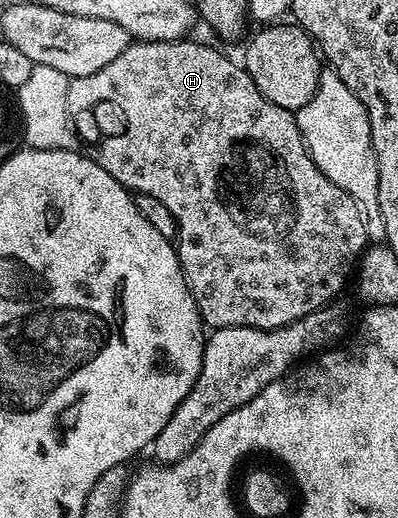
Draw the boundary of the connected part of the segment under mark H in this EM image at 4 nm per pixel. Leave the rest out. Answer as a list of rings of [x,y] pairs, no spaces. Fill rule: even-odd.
[[[133,41],[133,42],[131,42],[131,44],[130,44],[130,45],[129,45],[129,46],[128,46],[128,47],[127,47],[127,48],[126,48],[126,49],[125,49],[125,53],[121,53],[121,57],[116,57],[116,58],[115,58],[115,59],[114,59],[114,61],[109,61],[109,65],[105,65],[105,69],[97,69],[97,73],[89,73],[89,77],[77,77],[77,78],[76,78],[76,79],[71,79],[71,80],[70,80],[70,82],[68,82],[68,84],[67,84],[67,91],[66,91],[66,105],[67,105],[67,112],[68,112],[68,113],[69,113],[69,117],[70,117],[70,118],[71,118],[71,126],[72,126],[72,127],[74,127],[74,128],[75,128],[75,133],[76,133],[76,136],[78,136],[78,138],[79,138],[79,139],[80,139],[80,140],[82,140],[82,142],[83,142],[83,139],[84,139],[84,141],[85,141],[85,142],[87,142],[87,143],[88,143],[88,145],[89,145],[89,146],[91,146],[91,147],[92,147],[92,149],[91,149],[91,148],[90,148],[90,150],[91,150],[91,151],[92,151],[92,152],[93,152],[93,158],[94,158],[94,160],[95,160],[95,162],[96,162],[96,163],[99,163],[99,164],[100,164],[100,165],[102,165],[102,166],[103,166],[103,168],[104,168],[104,169],[105,169],[105,173],[109,173],[109,174],[110,174],[110,175],[112,175],[112,176],[113,176],[113,177],[114,177],[114,179],[116,179],[116,181],[117,181],[117,182],[118,182],[118,183],[120,183],[120,185],[121,185],[121,186],[122,186],[122,187],[125,187],[125,188],[128,188],[128,189],[130,189],[130,190],[131,190],[131,191],[132,191],[132,192],[135,192],[135,193],[138,193],[138,194],[140,194],[140,195],[148,195],[148,196],[149,196],[149,197],[157,197],[157,201],[161,201],[161,202],[162,202],[162,203],[164,203],[164,205],[166,205],[166,207],[167,207],[167,208],[169,208],[169,209],[170,209],[170,211],[171,211],[171,212],[172,212],[172,213],[173,213],[173,217],[174,217],[174,218],[175,218],[175,226],[176,226],[176,228],[177,228],[177,250],[178,250],[178,253],[179,253],[179,264],[180,264],[180,265],[181,265],[181,269],[182,269],[182,270],[183,270],[183,276],[184,276],[184,277],[185,277],[185,281],[186,281],[186,282],[187,282],[187,288],[188,288],[188,289],[190,289],[190,290],[191,290],[191,292],[192,292],[192,293],[193,293],[193,297],[194,297],[194,298],[195,298],[195,303],[196,303],[196,305],[197,305],[197,306],[198,306],[198,307],[199,307],[199,316],[200,316],[200,317],[202,317],[202,319],[203,319],[203,322],[204,322],[204,324],[206,324],[206,326],[207,326],[207,327],[208,327],[208,328],[211,328],[211,329],[214,329],[214,328],[217,328],[217,327],[256,327],[256,328],[257,328],[257,329],[261,329],[261,330],[262,330],[262,331],[272,331],[272,330],[273,330],[273,329],[277,329],[277,328],[278,328],[278,327],[287,327],[287,326],[289,326],[289,325],[290,325],[290,324],[291,324],[291,323],[292,323],[292,322],[293,322],[293,321],[297,321],[297,320],[298,320],[298,319],[300,319],[300,318],[301,318],[301,317],[305,317],[305,316],[306,316],[306,315],[308,315],[308,314],[309,314],[309,313],[313,313],[313,312],[314,312],[314,311],[321,311],[321,310],[323,310],[323,308],[324,308],[324,307],[326,307],[326,306],[328,306],[328,305],[331,305],[331,304],[334,304],[334,303],[335,303],[335,302],[336,302],[336,301],[335,301],[335,300],[334,300],[334,299],[335,299],[335,298],[337,298],[337,297],[338,297],[338,295],[339,295],[339,294],[341,294],[341,293],[342,293],[342,291],[343,291],[343,286],[345,286],[345,285],[346,285],[346,283],[347,283],[347,278],[349,278],[349,277],[350,277],[350,275],[351,275],[351,278],[352,278],[352,275],[353,275],[353,268],[354,268],[354,267],[355,267],[355,266],[356,266],[356,263],[357,263],[357,260],[358,260],[358,259],[359,259],[359,258],[360,258],[360,256],[362,256],[362,254],[363,254],[363,252],[364,252],[364,250],[365,250],[365,248],[366,248],[366,247],[367,247],[367,246],[368,246],[368,243],[369,243],[369,232],[368,232],[368,229],[367,229],[367,221],[366,221],[366,219],[364,219],[364,217],[363,217],[363,213],[362,213],[362,211],[360,211],[360,210],[359,210],[359,205],[358,205],[358,204],[357,204],[357,203],[355,203],[355,202],[354,202],[354,201],[353,201],[353,197],[349,197],[349,193],[345,193],[345,192],[344,192],[344,191],[342,191],[342,189],[340,189],[340,188],[339,188],[339,187],[338,187],[338,186],[337,186],[337,185],[333,185],[333,181],[329,181],[329,177],[325,177],[325,173],[321,173],[321,169],[317,169],[317,165],[316,165],[316,164],[315,164],[315,163],[314,163],[314,162],[313,162],[313,160],[311,160],[311,154],[310,154],[310,153],[308,153],[308,152],[307,152],[307,148],[306,148],[306,147],[304,147],[304,145],[303,145],[303,139],[302,139],[302,137],[300,137],[300,136],[299,136],[299,127],[298,127],[298,125],[296,125],[296,123],[295,123],[295,124],[293,124],[293,125],[292,125],[292,126],[288,126],[288,125],[287,125],[287,120],[288,120],[288,114],[289,114],[289,112],[287,112],[287,110],[286,110],[286,109],[284,109],[284,108],[283,108],[283,107],[282,107],[282,106],[281,106],[281,105],[273,105],[273,104],[272,104],[272,103],[268,103],[268,102],[267,102],[267,99],[266,99],[266,97],[265,97],[265,96],[263,96],[263,94],[261,94],[261,92],[260,92],[260,91],[259,91],[259,90],[258,90],[258,89],[257,89],[257,85],[256,85],[256,84],[255,84],[255,82],[254,82],[254,81],[253,81],[253,77],[249,77],[249,73],[248,73],[248,72],[247,72],[247,69],[246,69],[246,67],[244,67],[244,66],[242,66],[242,65],[240,65],[240,64],[239,64],[239,63],[238,63],[238,62],[236,62],[236,60],[235,60],[235,63],[236,63],[236,64],[235,64],[235,63],[234,63],[234,61],[233,61],[233,60],[231,60],[231,59],[230,59],[230,57],[229,57],[229,56],[227,56],[227,55],[222,55],[222,53],[221,53],[221,52],[219,52],[219,51],[218,51],[218,49],[217,49],[217,48],[215,48],[215,47],[206,47],[206,45],[205,45],[205,44],[203,44],[203,43],[187,43],[187,42],[191,42],[191,41],[176,41],[176,42],[173,42],[173,43],[148,43],[148,42],[146,42],[146,41]],[[287,131],[291,131],[291,143],[285,143],[285,132],[287,132]],[[271,150],[272,150],[272,151],[273,151],[273,152],[274,152],[274,153],[275,153],[275,154],[276,154],[276,155],[277,155],[277,157],[278,157],[278,159],[275,159],[275,160],[271,160]],[[211,189],[213,189],[213,190],[215,190],[215,191],[217,191],[217,190],[219,190],[219,189],[220,189],[220,191],[219,191],[219,195],[220,195],[220,197],[221,197],[221,198],[223,198],[223,199],[224,199],[224,200],[223,200],[223,201],[222,201],[222,203],[221,203],[221,207],[199,207],[199,203],[198,203],[198,201],[197,201],[197,200],[195,200],[195,199],[191,199],[191,195],[203,195],[203,194],[205,194],[205,193],[206,193],[206,191],[209,191],[209,190],[211,190]],[[285,227],[289,227],[289,229],[291,229],[291,231],[295,231],[295,233],[293,233],[293,239],[295,239],[295,241],[293,241],[293,247],[291,247],[291,249],[289,249],[289,251],[285,251],[285,249],[283,249],[283,247],[275,247],[275,245],[269,245],[269,249],[267,249],[267,233],[265,233],[265,231],[263,231],[263,229],[281,229],[281,231],[283,231],[283,229],[285,229]]]

